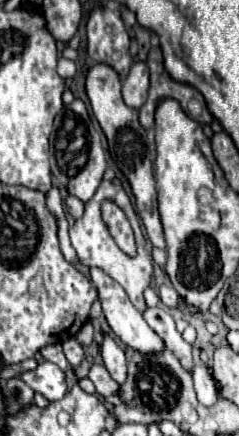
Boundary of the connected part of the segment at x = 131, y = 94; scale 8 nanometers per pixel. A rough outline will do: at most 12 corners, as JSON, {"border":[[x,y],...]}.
{"border":[[135,62],[123,80],[123,100],[141,108],[149,94],[149,70]]}

